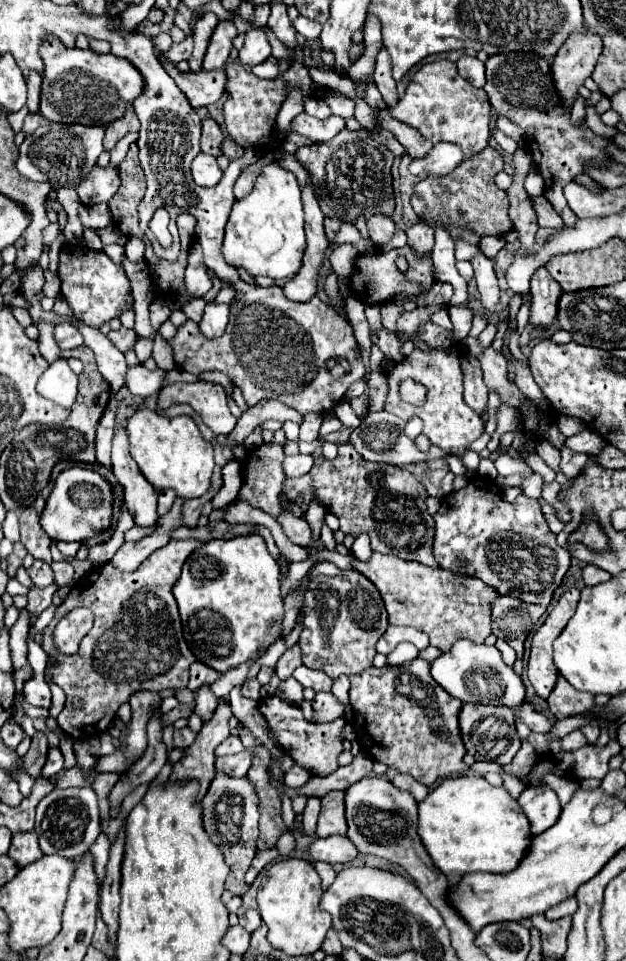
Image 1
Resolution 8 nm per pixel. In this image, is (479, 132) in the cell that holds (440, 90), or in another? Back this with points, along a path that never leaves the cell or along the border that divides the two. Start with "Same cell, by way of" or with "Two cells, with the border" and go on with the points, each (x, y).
Same cell, by way of (451, 119)

